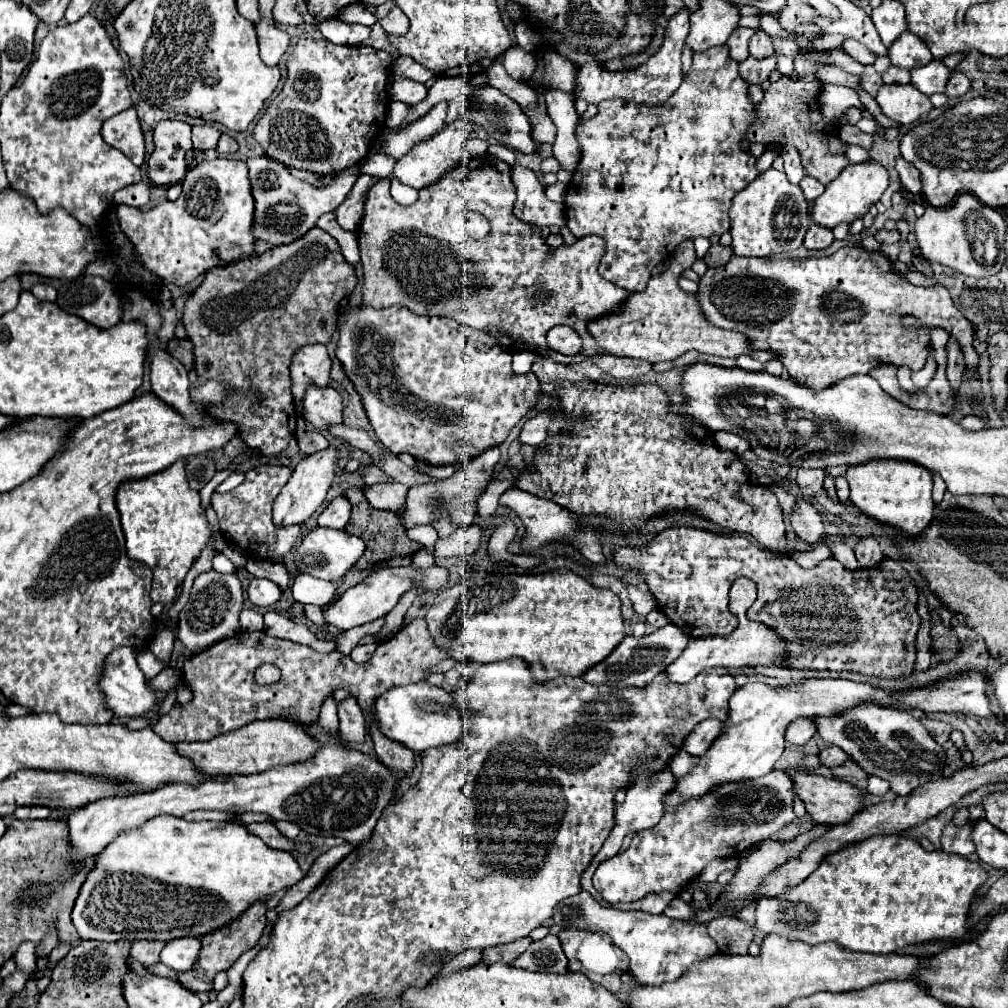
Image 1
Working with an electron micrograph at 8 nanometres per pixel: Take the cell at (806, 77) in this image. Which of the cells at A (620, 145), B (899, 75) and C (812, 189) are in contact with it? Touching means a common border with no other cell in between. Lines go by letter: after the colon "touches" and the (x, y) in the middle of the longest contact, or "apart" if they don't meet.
A: touches (750, 125)
B: apart
C: touches (816, 178)

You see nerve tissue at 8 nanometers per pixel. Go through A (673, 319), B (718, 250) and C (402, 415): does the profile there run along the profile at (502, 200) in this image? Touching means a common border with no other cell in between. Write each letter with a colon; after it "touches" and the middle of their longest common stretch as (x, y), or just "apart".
A: touches (599, 318)
B: apart
C: touches (441, 316)

